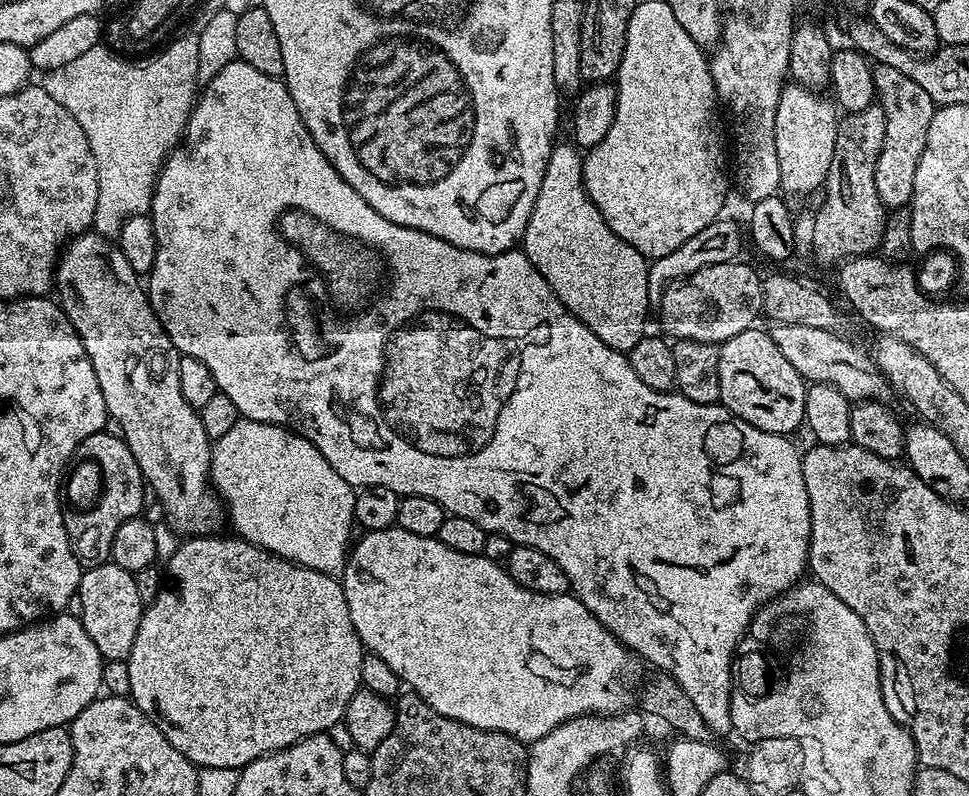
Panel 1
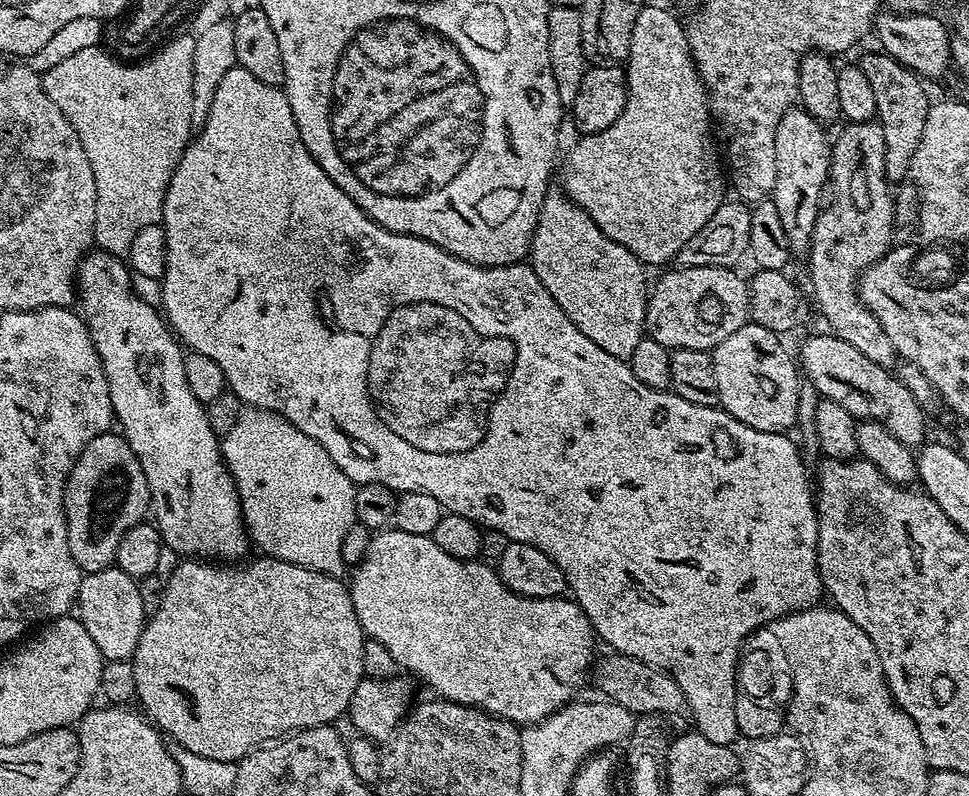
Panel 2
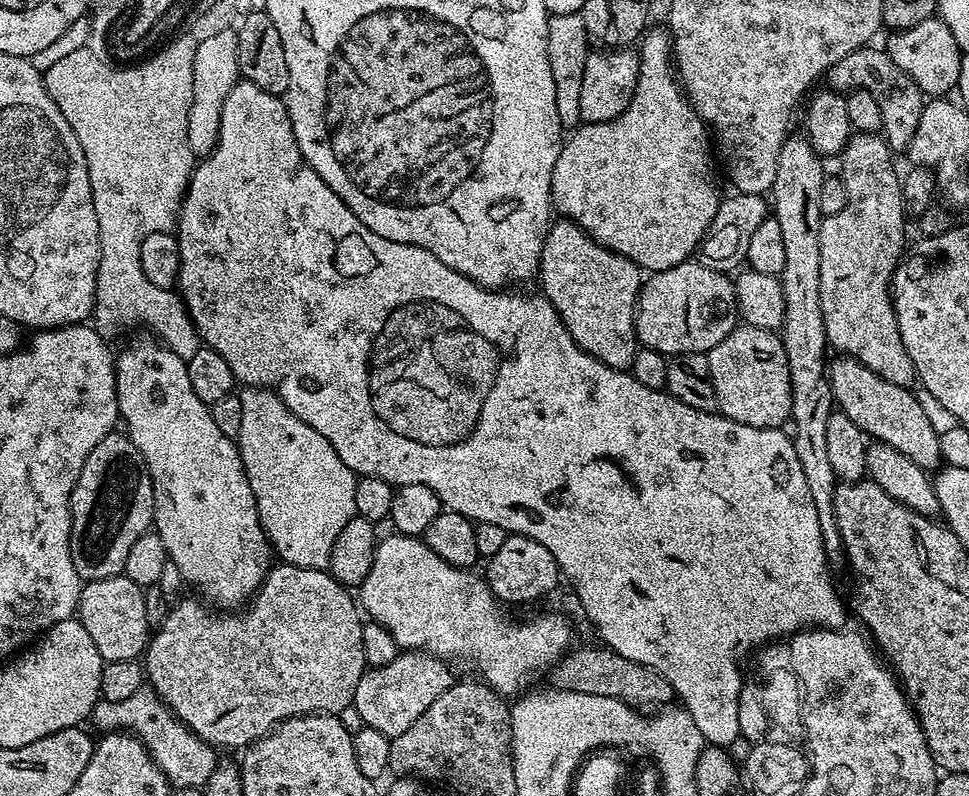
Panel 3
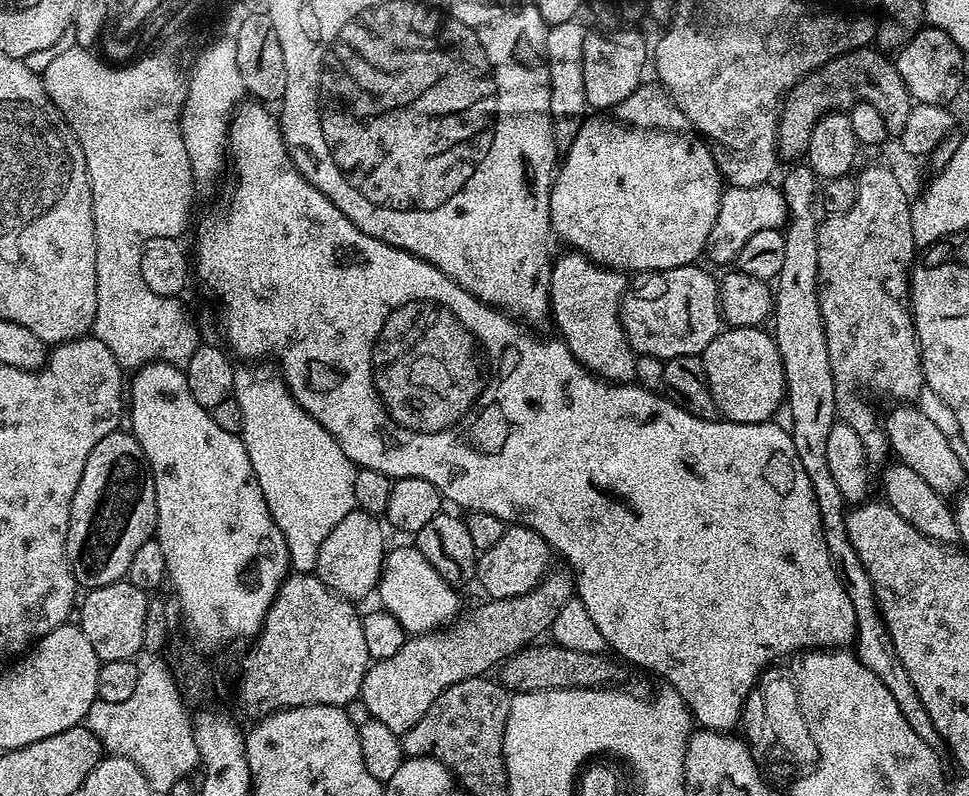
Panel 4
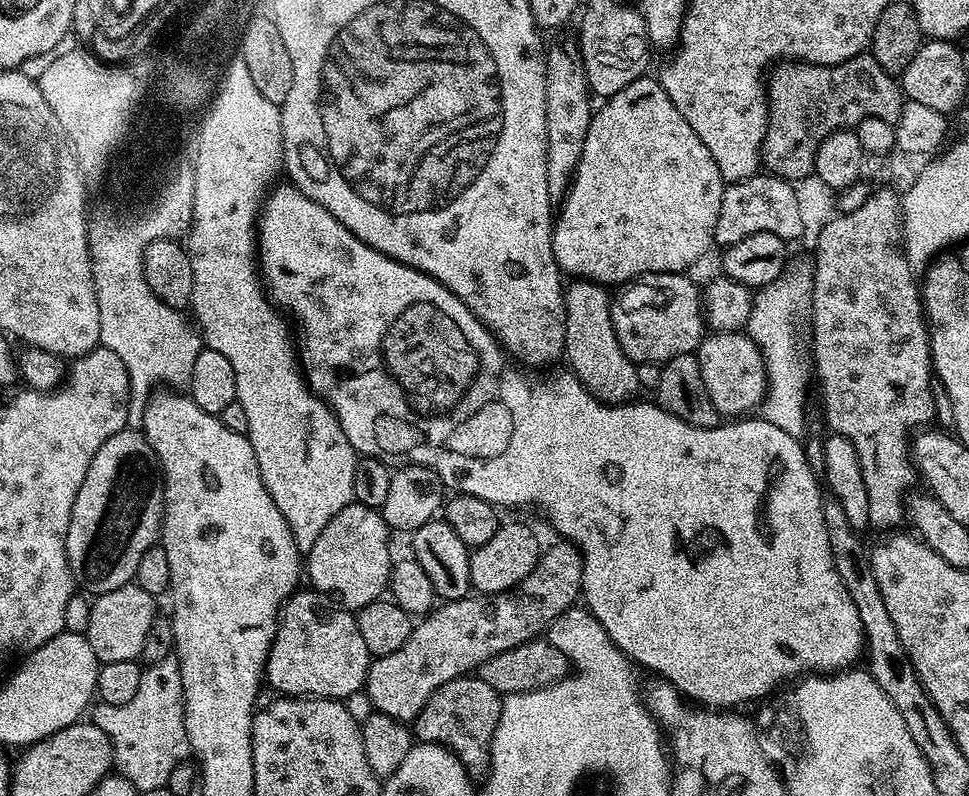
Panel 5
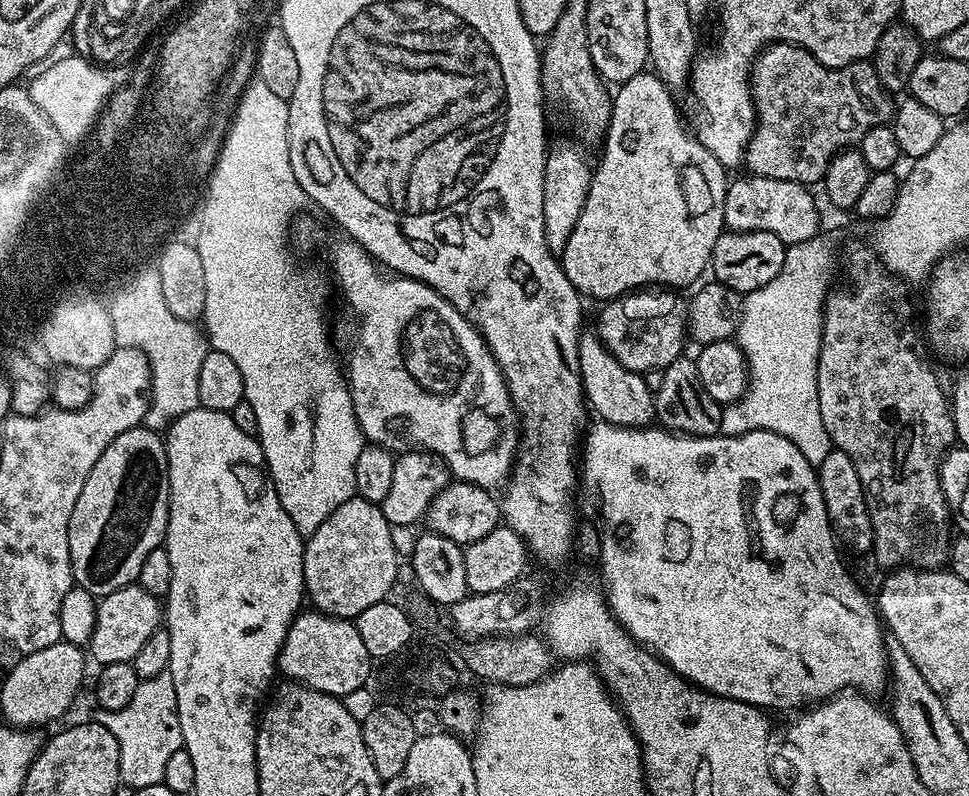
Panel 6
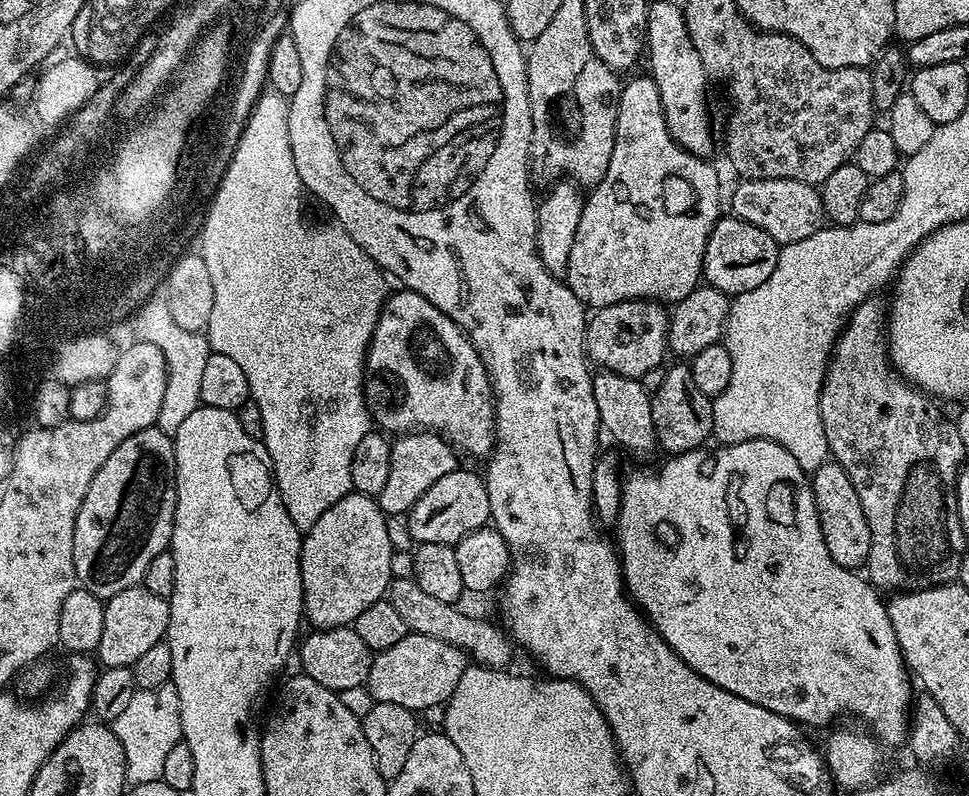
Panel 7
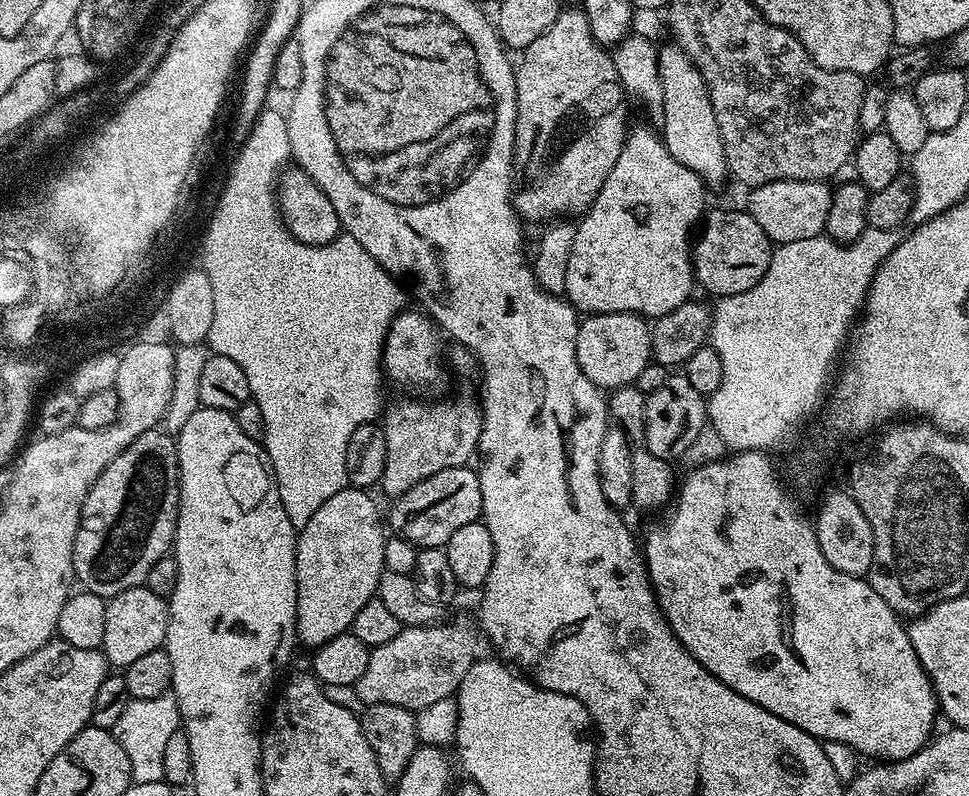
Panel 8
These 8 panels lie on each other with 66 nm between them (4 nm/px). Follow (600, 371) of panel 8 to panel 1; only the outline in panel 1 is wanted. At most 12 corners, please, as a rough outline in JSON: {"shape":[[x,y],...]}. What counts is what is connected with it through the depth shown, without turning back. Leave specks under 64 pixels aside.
{"shape":[[727,260],[669,284],[663,331],[719,346],[764,311],[761,273]]}

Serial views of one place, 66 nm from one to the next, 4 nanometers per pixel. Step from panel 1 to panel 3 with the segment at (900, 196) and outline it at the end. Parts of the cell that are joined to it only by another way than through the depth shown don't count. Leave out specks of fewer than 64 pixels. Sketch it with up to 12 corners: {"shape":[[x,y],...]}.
{"shape":[[883,47],[828,69],[841,94],[870,90],[893,153],[907,149],[926,97]]}

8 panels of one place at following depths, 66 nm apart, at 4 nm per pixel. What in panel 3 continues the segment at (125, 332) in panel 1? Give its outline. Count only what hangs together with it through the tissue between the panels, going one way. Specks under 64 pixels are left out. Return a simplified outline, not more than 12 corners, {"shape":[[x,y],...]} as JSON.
{"shape":[[155,339],[115,357],[123,431],[183,583],[273,567],[240,449]]}

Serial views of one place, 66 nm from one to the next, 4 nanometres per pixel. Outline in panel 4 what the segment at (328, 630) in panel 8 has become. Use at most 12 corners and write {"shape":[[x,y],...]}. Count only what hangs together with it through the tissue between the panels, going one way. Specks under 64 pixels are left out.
{"shape":[[346,514],[319,547],[315,575],[344,599],[377,589],[381,521]]}

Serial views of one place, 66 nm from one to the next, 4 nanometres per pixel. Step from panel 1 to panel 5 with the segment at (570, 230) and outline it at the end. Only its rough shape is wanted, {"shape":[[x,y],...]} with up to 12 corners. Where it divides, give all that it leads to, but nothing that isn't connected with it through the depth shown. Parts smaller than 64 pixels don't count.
{"shape":[[603,284],[564,289],[567,367],[603,404],[641,391]]}

